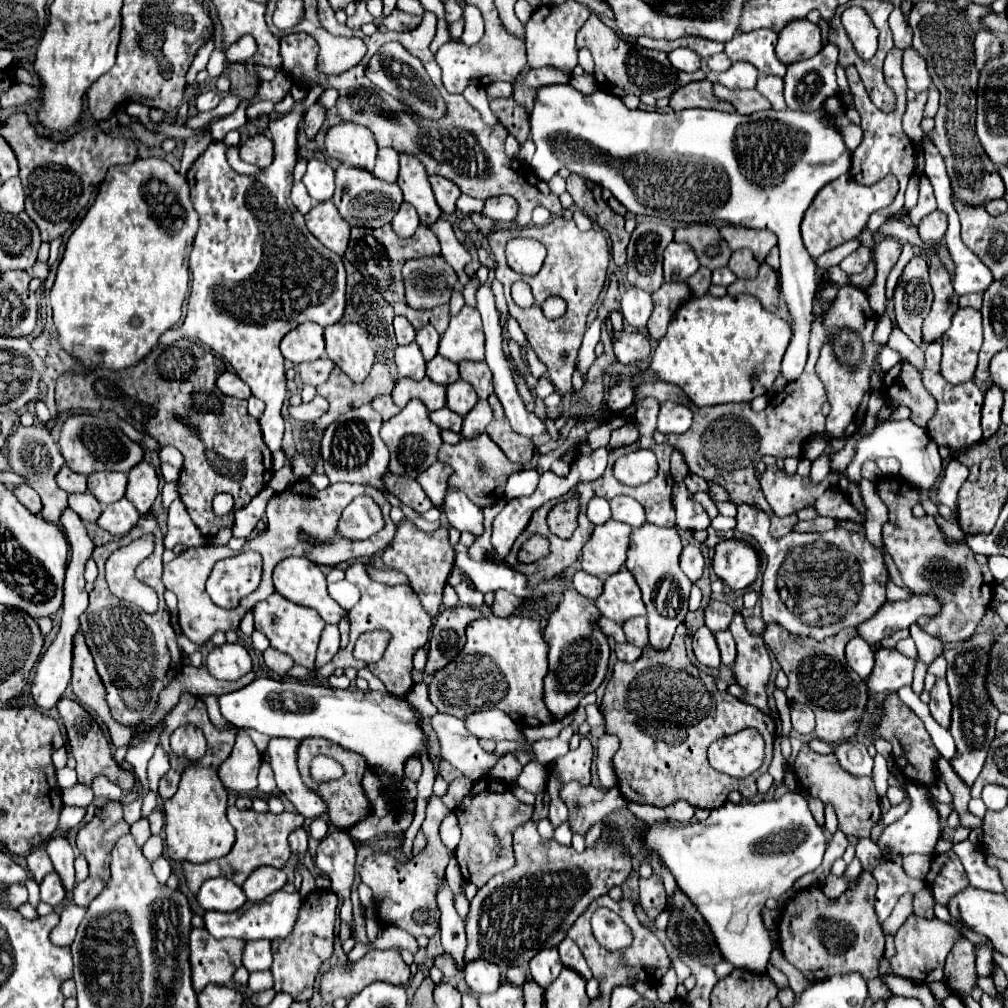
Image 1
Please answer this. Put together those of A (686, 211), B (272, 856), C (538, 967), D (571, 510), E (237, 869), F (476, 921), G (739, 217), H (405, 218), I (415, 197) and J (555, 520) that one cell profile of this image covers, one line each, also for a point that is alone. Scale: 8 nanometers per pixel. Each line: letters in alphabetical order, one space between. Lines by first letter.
A G
B E
C
D J
F
H
I

